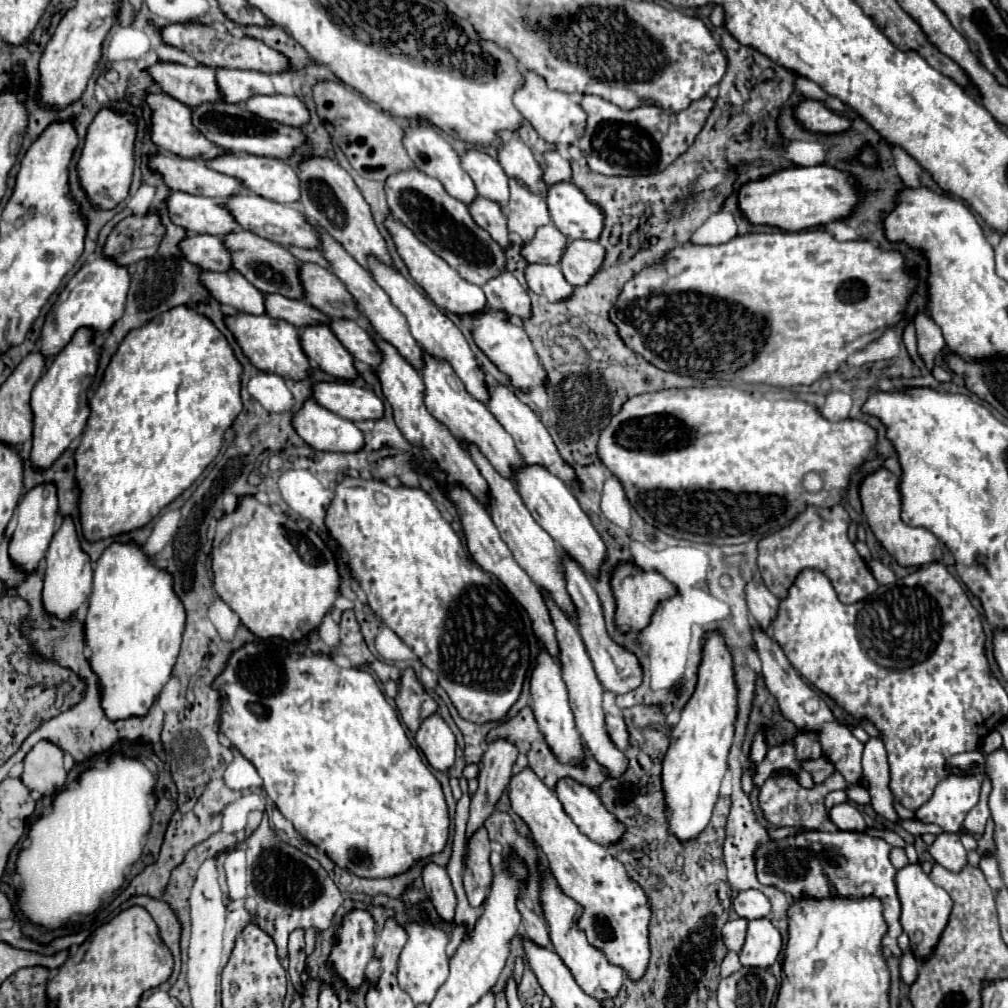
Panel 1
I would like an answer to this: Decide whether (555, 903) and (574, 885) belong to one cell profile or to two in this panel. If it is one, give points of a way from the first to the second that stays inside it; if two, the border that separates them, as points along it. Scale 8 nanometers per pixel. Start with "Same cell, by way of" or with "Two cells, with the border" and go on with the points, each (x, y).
Two cells, with the border (550, 871), (562, 894), (568, 895), (571, 899), (574, 899), (574, 902), (578, 903), (578, 906), (582, 907), (577, 921)

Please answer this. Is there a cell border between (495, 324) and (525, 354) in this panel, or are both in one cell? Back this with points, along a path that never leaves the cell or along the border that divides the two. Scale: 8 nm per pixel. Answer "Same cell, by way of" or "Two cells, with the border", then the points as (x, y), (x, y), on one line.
Same cell, by way of (508, 341)

